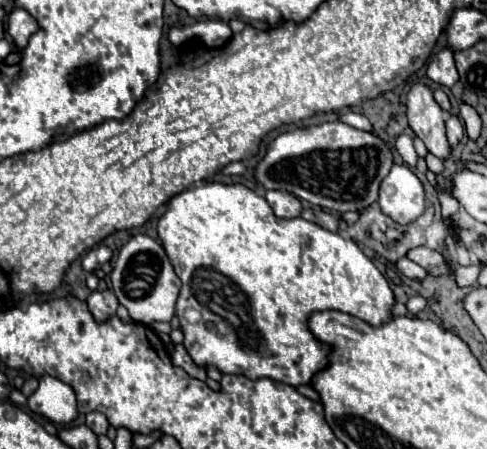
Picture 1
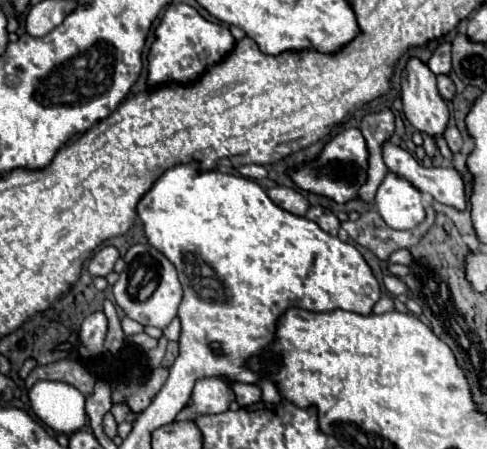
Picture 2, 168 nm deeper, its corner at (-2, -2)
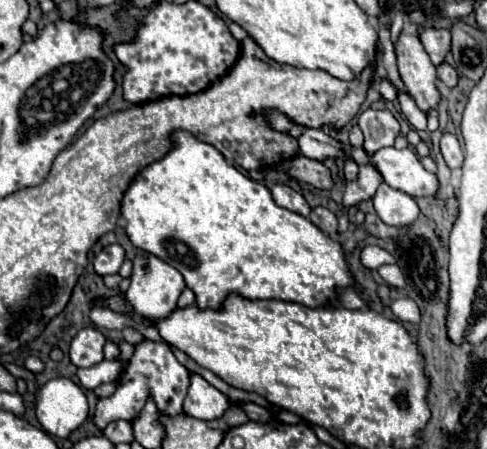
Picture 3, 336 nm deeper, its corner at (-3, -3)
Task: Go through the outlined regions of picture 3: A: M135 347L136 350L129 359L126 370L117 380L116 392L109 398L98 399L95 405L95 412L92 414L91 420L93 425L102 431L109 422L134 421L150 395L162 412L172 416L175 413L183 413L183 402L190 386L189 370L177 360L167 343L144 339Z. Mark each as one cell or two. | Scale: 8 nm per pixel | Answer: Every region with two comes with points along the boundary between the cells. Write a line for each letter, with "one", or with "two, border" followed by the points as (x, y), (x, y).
A: one

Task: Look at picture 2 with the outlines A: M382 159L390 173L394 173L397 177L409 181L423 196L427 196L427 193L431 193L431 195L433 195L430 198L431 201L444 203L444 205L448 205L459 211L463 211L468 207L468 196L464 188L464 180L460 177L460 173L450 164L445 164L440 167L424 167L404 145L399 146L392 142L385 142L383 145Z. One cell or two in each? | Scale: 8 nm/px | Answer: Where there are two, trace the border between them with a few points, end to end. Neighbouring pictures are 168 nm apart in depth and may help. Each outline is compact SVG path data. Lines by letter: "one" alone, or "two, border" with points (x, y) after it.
A: one

